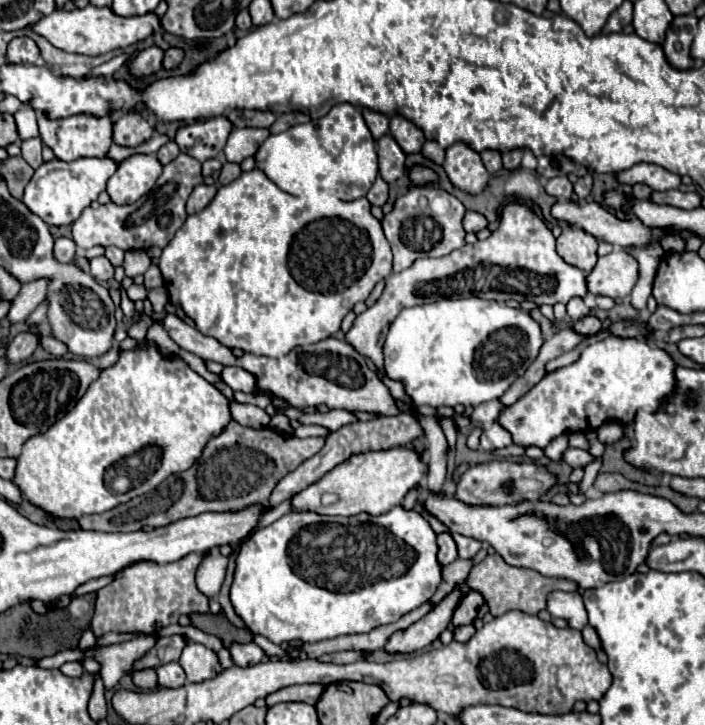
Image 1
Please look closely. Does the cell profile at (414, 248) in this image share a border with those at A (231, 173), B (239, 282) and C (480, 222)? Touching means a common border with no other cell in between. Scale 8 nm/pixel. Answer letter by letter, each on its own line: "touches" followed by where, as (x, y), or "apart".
A: apart
B: touches (388, 243)
C: touches (462, 222)

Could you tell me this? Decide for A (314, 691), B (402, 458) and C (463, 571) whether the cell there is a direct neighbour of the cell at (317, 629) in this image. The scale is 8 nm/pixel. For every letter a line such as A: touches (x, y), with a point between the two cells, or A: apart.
A: apart
B: touches (346, 515)
C: touches (439, 584)

